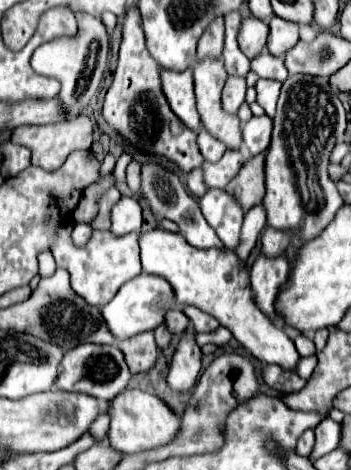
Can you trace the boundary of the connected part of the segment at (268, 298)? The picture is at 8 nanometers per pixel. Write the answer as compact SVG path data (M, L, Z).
M259 256L251 268L251 290L255 304L275 322L281 320L275 304L281 288L289 278L289 270L291 266L285 256L279 256L279 260L265 260L265 256Z

